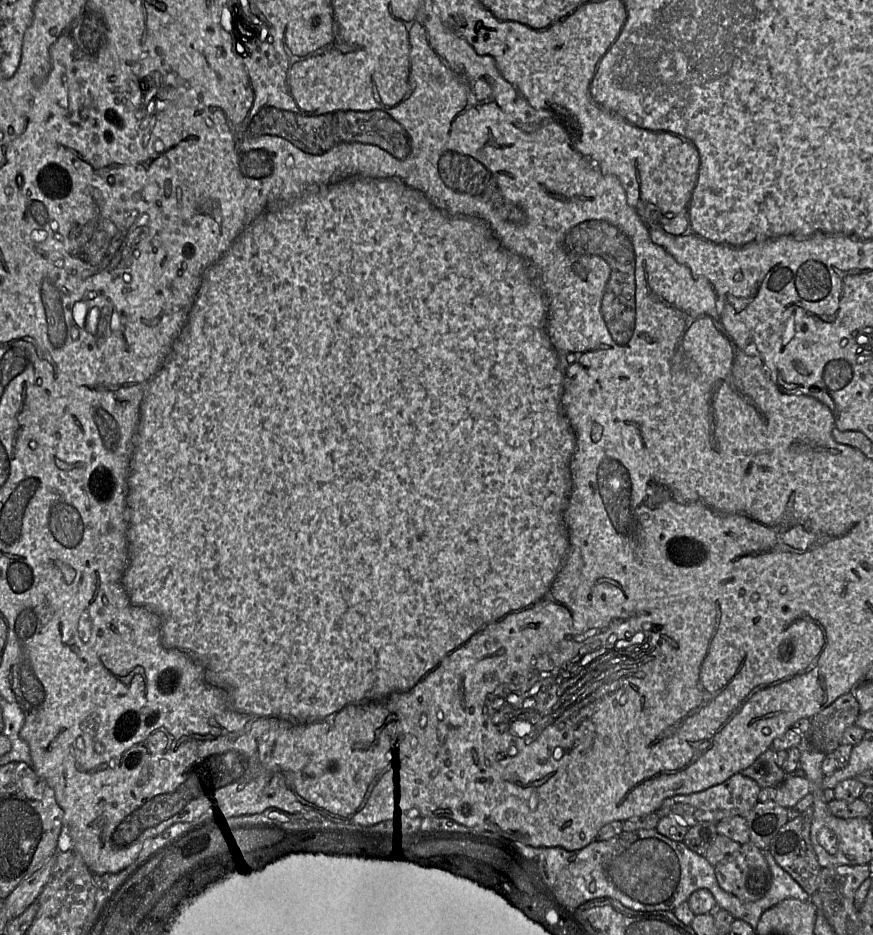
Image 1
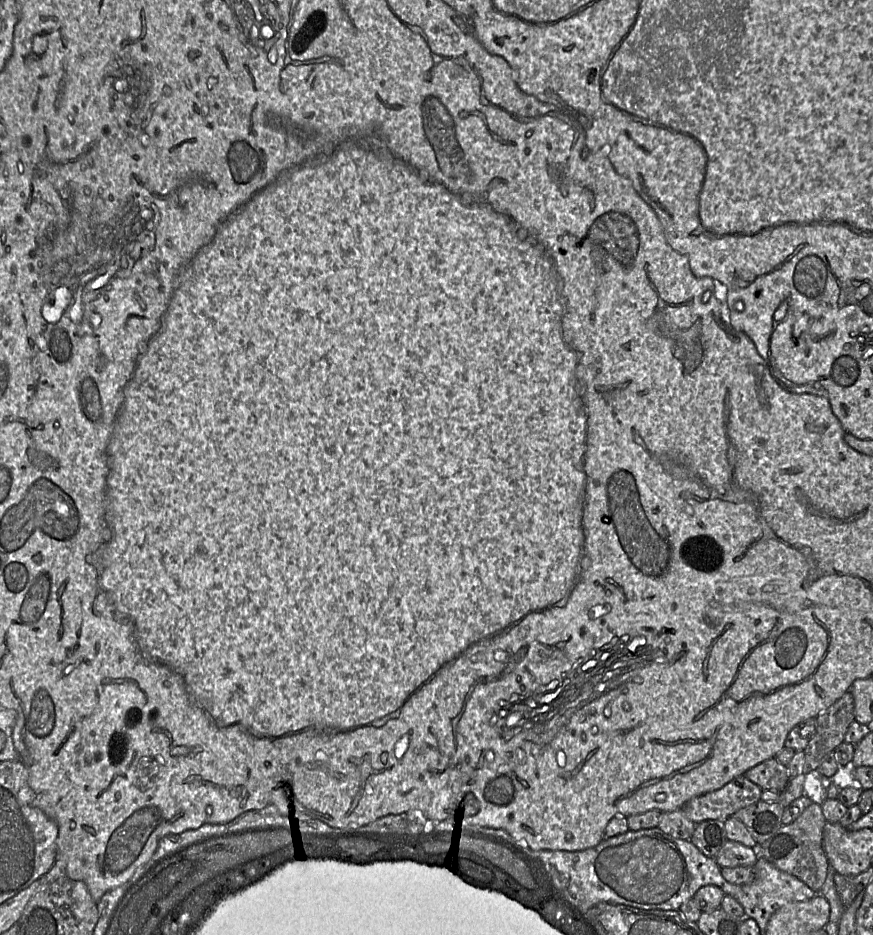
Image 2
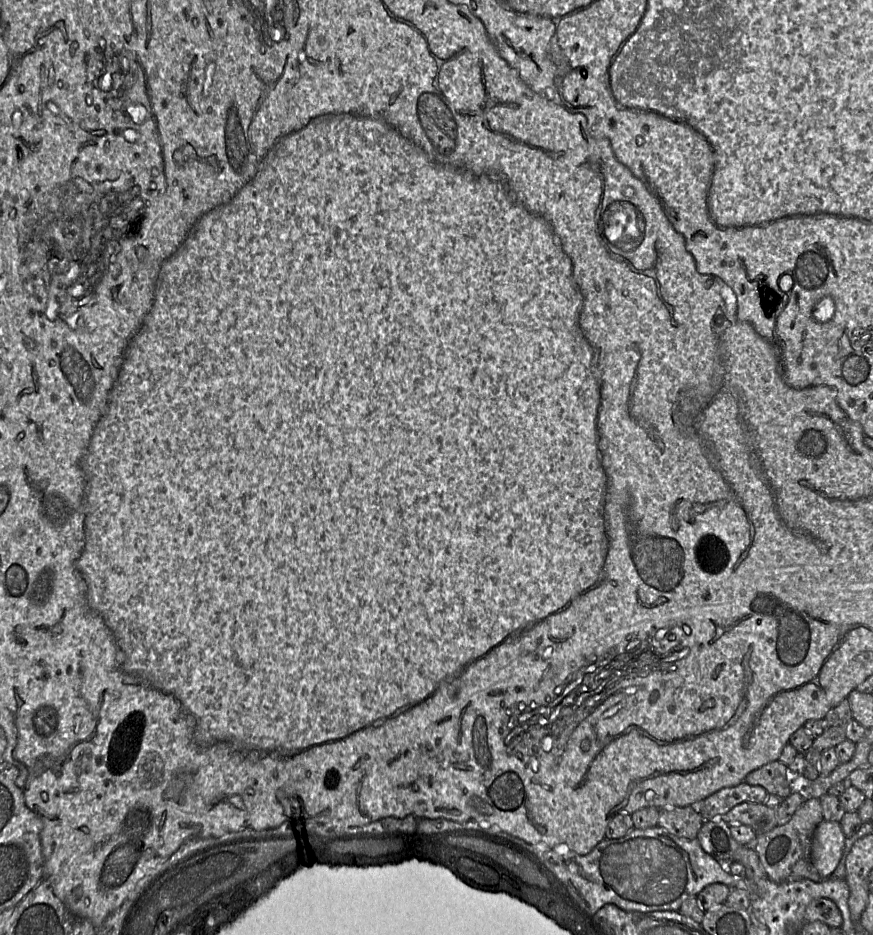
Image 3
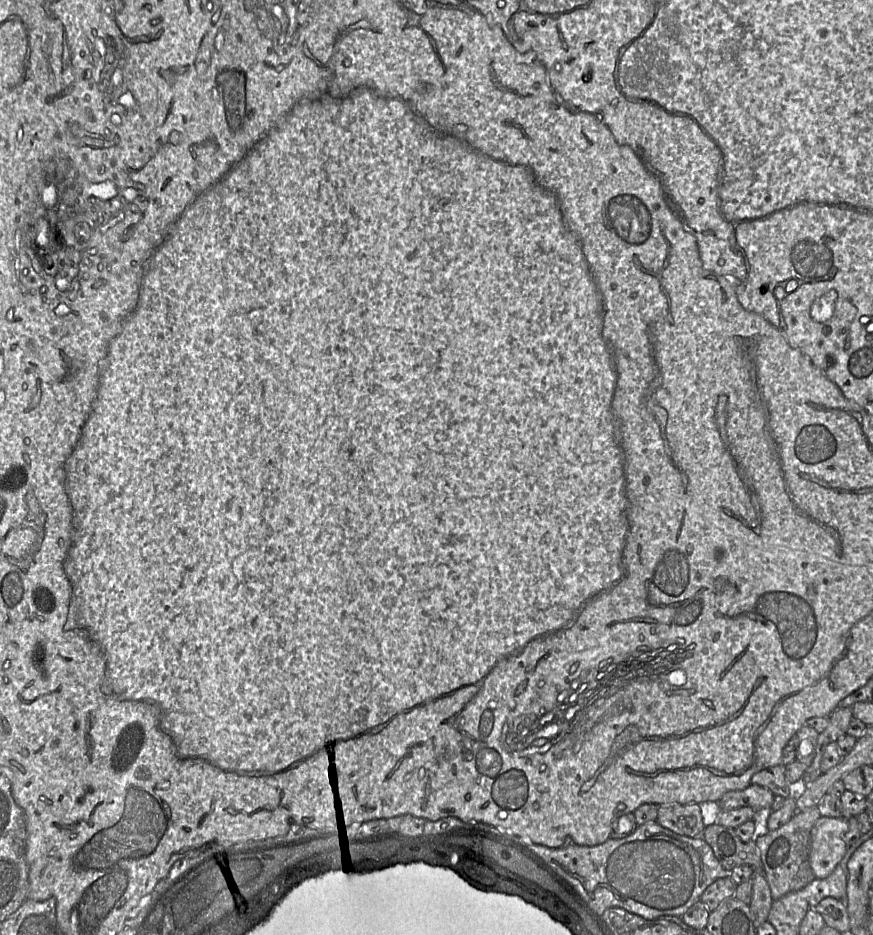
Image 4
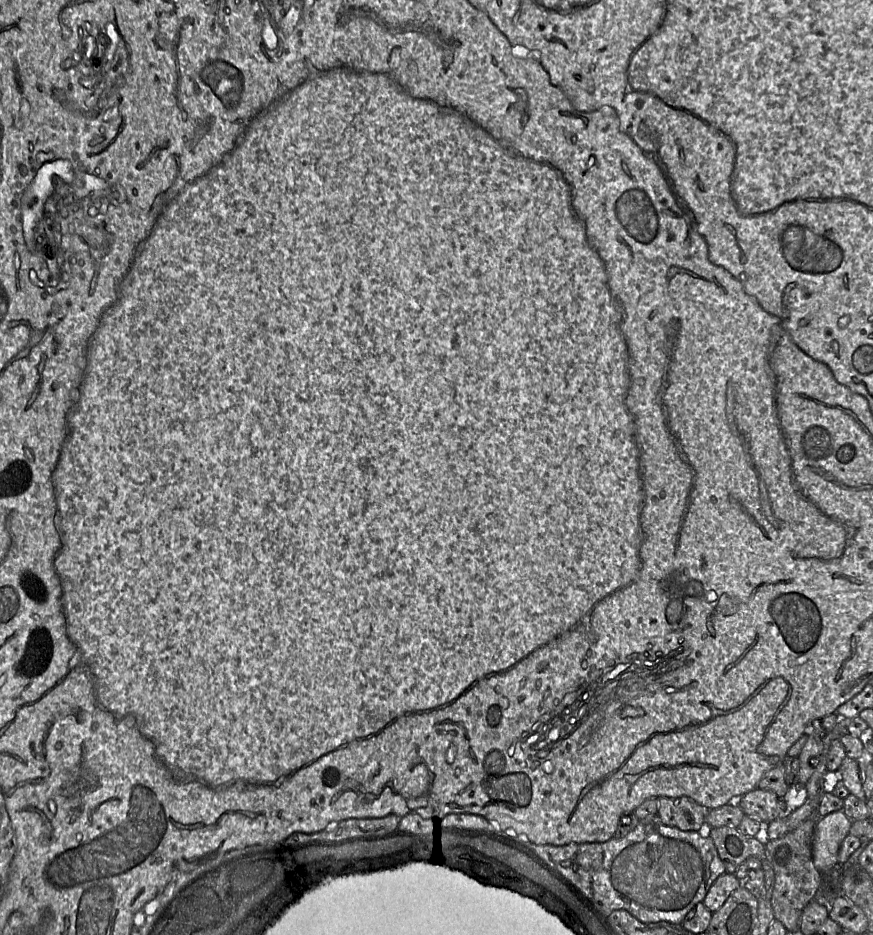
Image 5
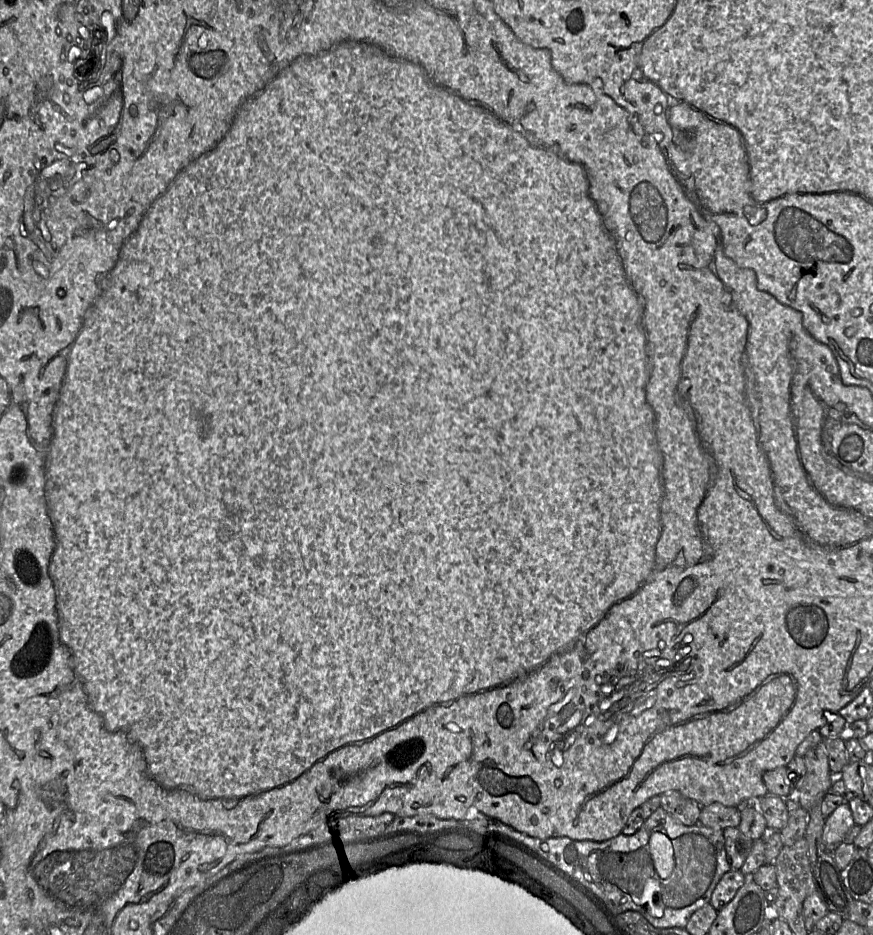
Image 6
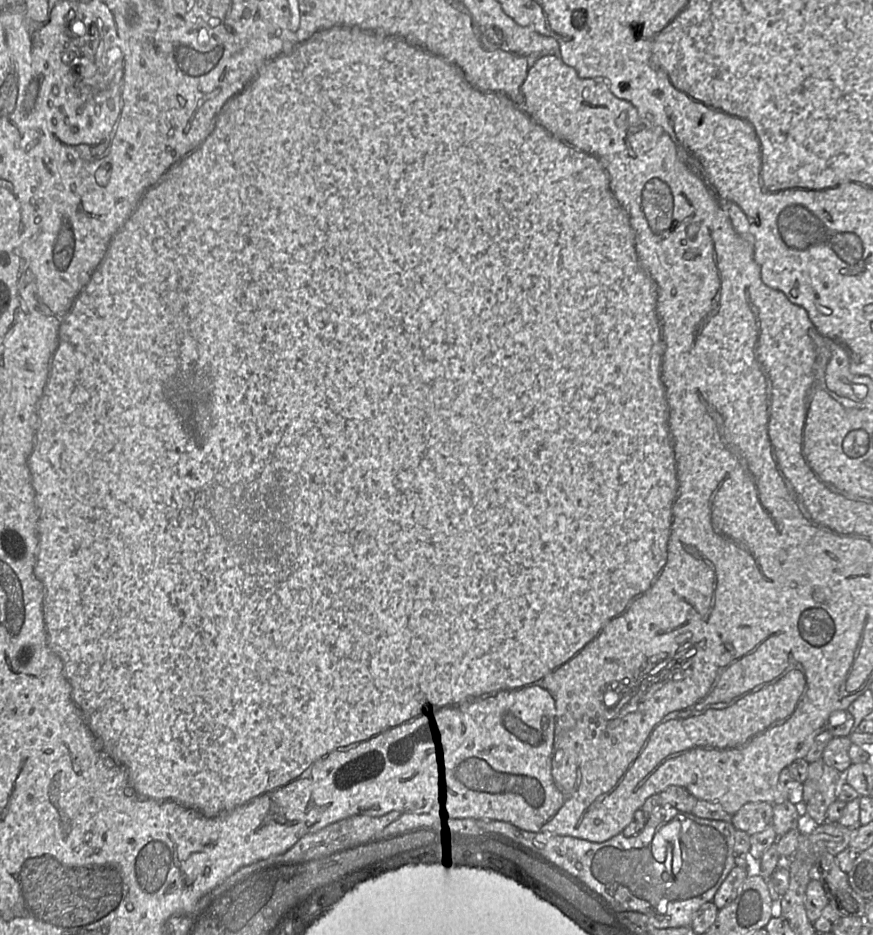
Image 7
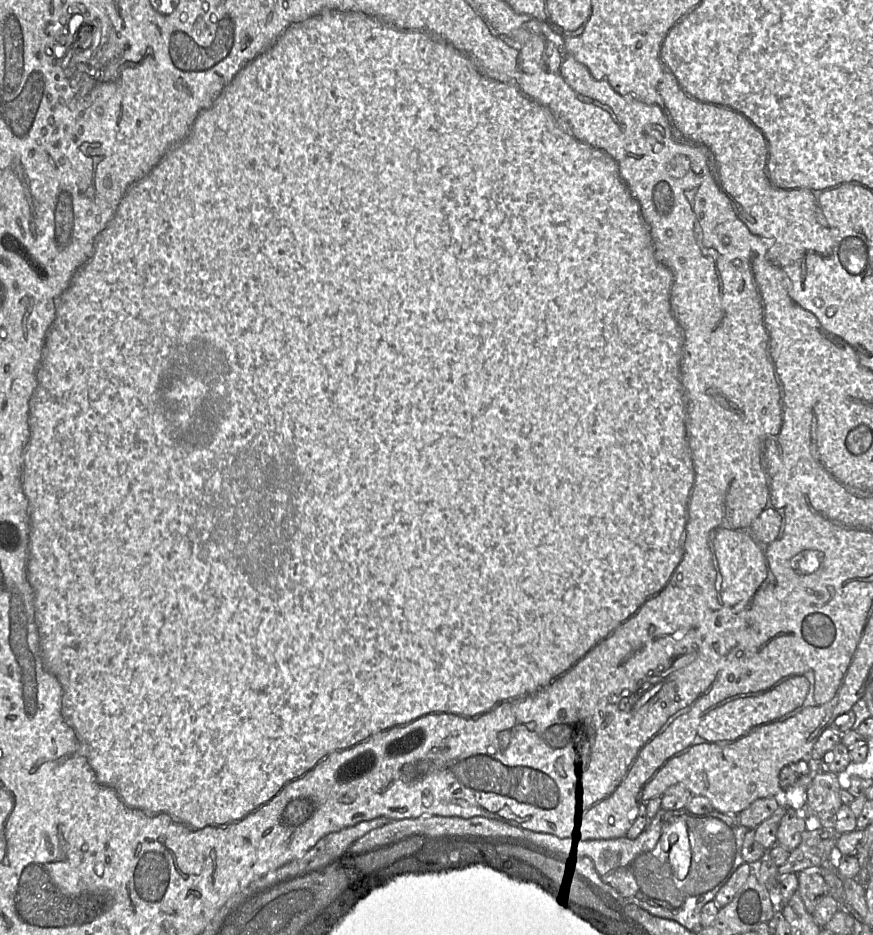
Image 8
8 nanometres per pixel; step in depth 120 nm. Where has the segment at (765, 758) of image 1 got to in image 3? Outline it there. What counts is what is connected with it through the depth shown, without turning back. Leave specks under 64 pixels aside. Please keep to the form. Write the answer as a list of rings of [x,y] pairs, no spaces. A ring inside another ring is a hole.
[[[778,760],[750,772],[744,781],[749,785],[762,786],[769,794],[782,799],[787,798],[793,790],[787,766]]]

